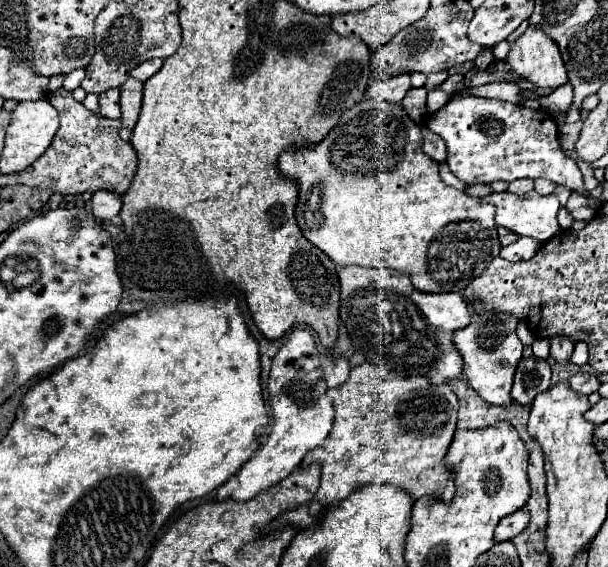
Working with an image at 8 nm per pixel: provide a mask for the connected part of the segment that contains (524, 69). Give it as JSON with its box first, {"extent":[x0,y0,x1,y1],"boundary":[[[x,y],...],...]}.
{"extent":[505,26,567,88],"boundary":[[[529,26],[513,44],[505,58],[513,72],[525,76],[537,88],[559,88],[567,82],[559,46],[535,26]]]}

